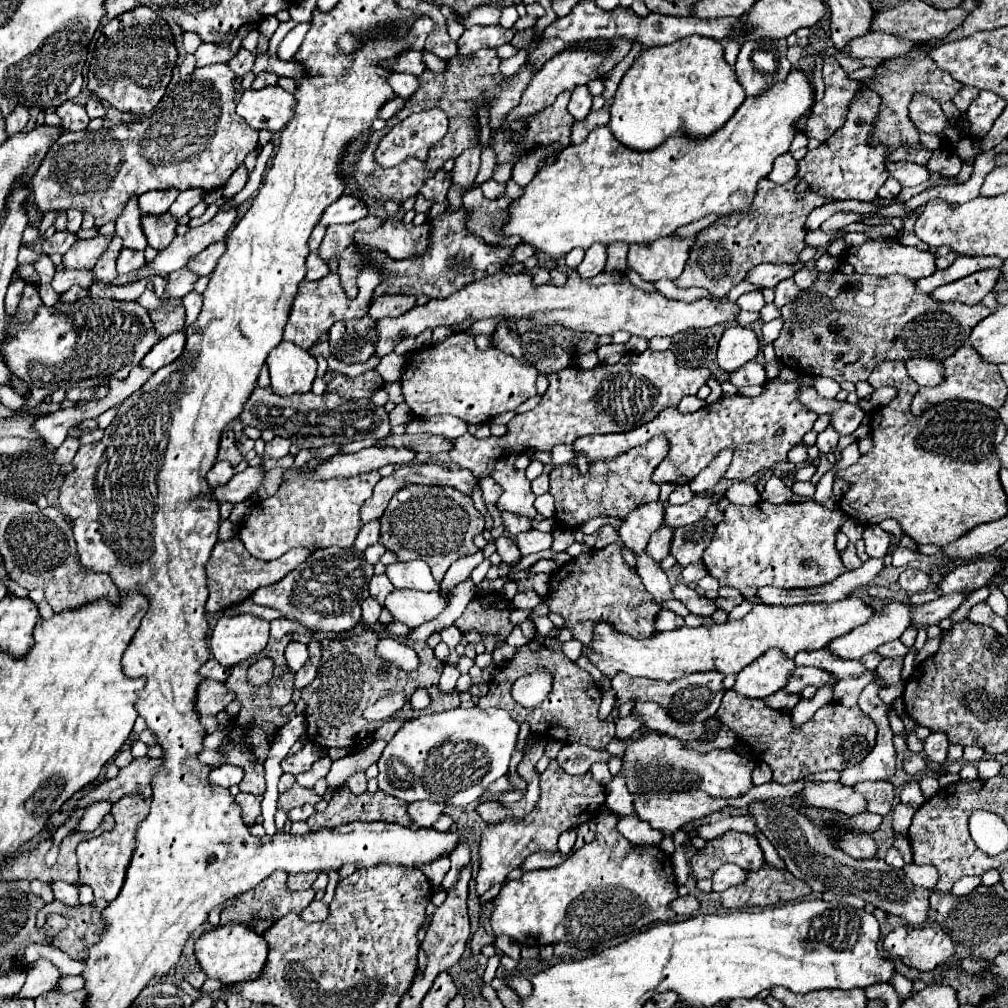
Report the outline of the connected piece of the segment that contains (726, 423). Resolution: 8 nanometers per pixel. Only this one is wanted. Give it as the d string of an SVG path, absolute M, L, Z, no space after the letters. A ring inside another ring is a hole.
M800 376L796 382L780 382L778 378L768 380L764 384L764 392L756 398L746 396L724 396L714 404L706 404L698 412L692 414L680 414L676 408L664 410L658 414L654 422L648 422L646 426L640 426L638 430L630 430L630 434L604 434L604 436L582 436L578 438L574 446L574 458L580 454L586 456L590 464L598 460L612 460L620 454L626 454L634 446L642 446L648 440L652 440L658 434L664 434L670 442L670 450L666 458L654 468L652 482L656 484L688 484L698 472L702 472L724 448L734 450L734 458L730 468L726 470L724 478L730 480L750 480L762 470L772 468L774 464L786 460L788 450L802 440L802 436L812 430L814 420L818 414L812 410L806 410L796 400L796 390L800 384L812 384L810 376ZM782 428L782 436L774 436L776 430Z

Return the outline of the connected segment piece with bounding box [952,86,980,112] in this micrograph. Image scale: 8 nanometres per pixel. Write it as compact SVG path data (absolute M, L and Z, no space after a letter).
M964 86L956 96L954 96L954 104L956 104L956 108L960 110L960 112L966 112L966 108L970 106L970 102L974 100L974 96L978 94L980 90L978 88L974 88L974 86Z

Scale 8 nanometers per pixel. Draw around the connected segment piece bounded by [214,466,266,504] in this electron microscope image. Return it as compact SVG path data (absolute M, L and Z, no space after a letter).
M248 466L244 472L236 474L226 486L214 488L214 496L218 498L218 502L226 500L232 504L240 504L240 502L248 500L254 492L260 490L264 478L266 478L266 470Z

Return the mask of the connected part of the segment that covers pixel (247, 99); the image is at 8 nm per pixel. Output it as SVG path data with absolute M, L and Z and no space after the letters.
M280 86L246 90L238 102L236 114L254 130L280 132L294 118L294 96Z

